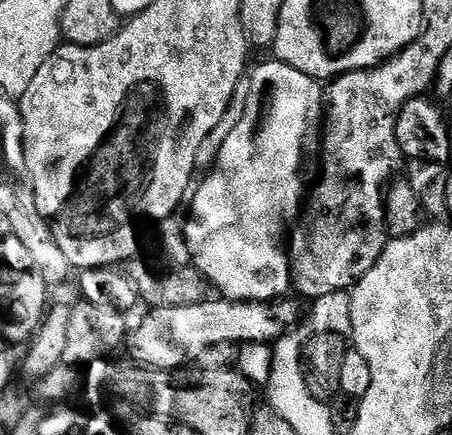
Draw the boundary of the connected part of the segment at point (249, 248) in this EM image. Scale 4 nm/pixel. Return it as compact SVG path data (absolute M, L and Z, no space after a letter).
M278 61L263 63L255 72L249 75L249 86L247 88L247 108L237 121L233 133L225 137L225 145L221 145L221 153L214 167L211 168L207 179L203 184L196 186L193 191L191 203L191 220L186 220L185 230L187 233L187 244L191 254L193 265L203 274L208 284L215 287L220 296L225 299L234 299L237 303L267 303L271 299L284 298L292 290L291 286L291 260L289 258L289 247L285 242L285 236L289 231L289 221L294 220L301 210L301 204L305 199L305 187L303 191L303 146L307 143L307 134L318 136L321 131L321 120L325 115L325 91L320 80L309 77L297 69Z

